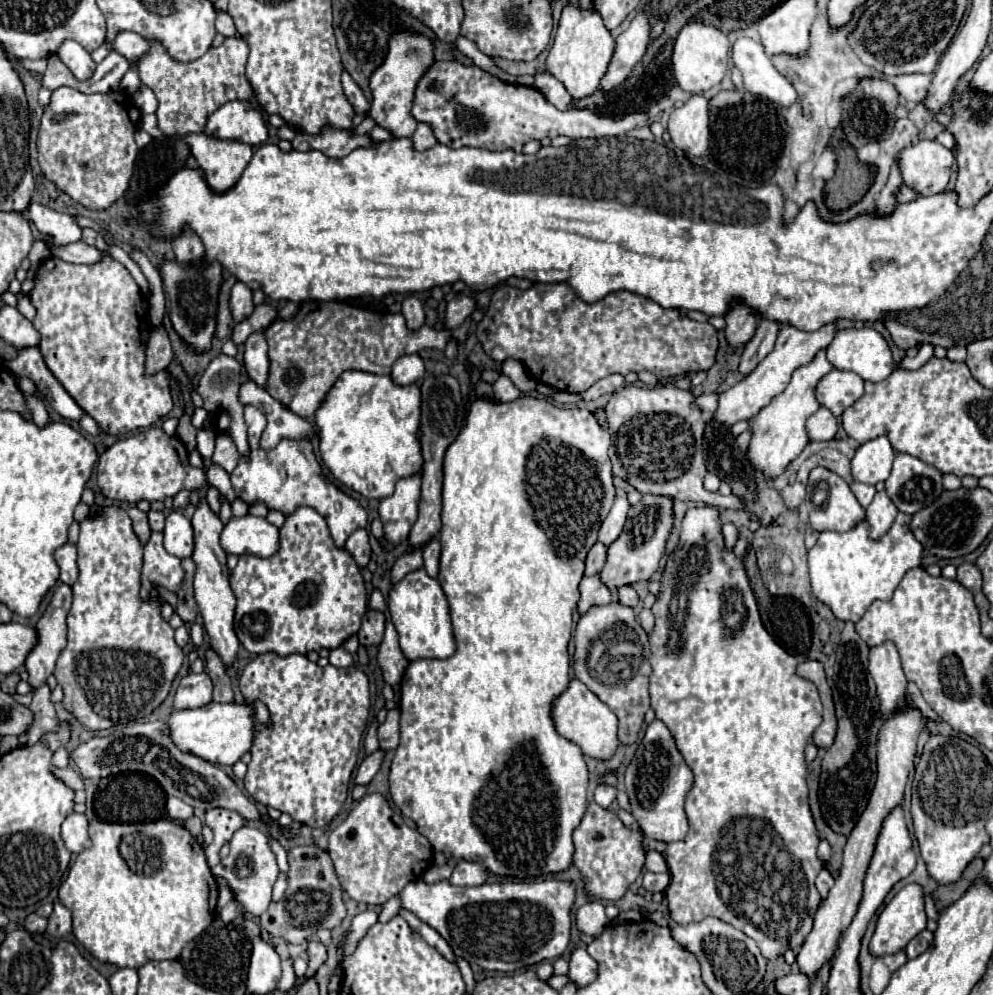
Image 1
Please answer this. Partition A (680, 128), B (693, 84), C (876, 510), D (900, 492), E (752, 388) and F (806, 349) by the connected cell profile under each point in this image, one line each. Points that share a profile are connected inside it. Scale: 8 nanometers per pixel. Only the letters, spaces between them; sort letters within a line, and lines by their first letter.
A
B
C
D
E F

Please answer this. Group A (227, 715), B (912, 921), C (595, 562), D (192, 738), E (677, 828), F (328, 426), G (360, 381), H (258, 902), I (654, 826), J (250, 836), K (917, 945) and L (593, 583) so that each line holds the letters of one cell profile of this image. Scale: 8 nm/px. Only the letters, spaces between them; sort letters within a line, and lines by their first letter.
A D
B
C
E I
F G
H J
K
L

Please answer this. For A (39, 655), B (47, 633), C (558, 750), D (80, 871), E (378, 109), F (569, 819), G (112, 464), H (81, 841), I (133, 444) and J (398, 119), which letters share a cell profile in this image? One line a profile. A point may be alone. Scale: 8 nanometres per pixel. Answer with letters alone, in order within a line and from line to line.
A B
C F
D
E J
G I
H

